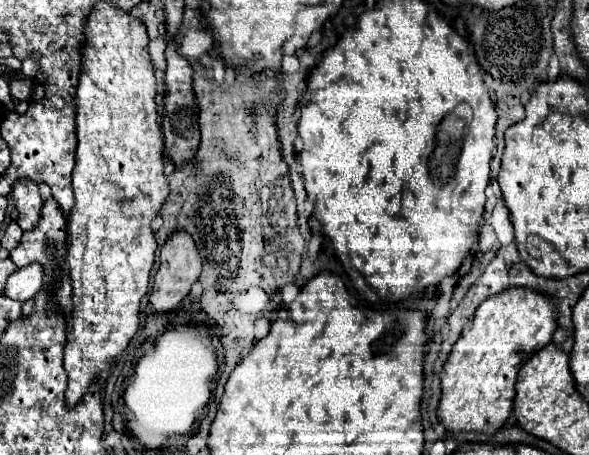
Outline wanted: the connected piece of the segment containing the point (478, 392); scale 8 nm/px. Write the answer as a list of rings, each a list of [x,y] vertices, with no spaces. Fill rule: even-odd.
[[[508,288],[508,292],[500,292],[490,296],[480,304],[476,316],[468,320],[460,340],[454,344],[454,350],[444,364],[442,372],[442,398],[438,416],[446,430],[474,430],[494,434],[504,426],[510,416],[514,404],[514,384],[520,368],[532,354],[552,342],[552,334],[556,332],[556,300],[552,296],[544,296],[542,292],[528,292],[528,288]]]

